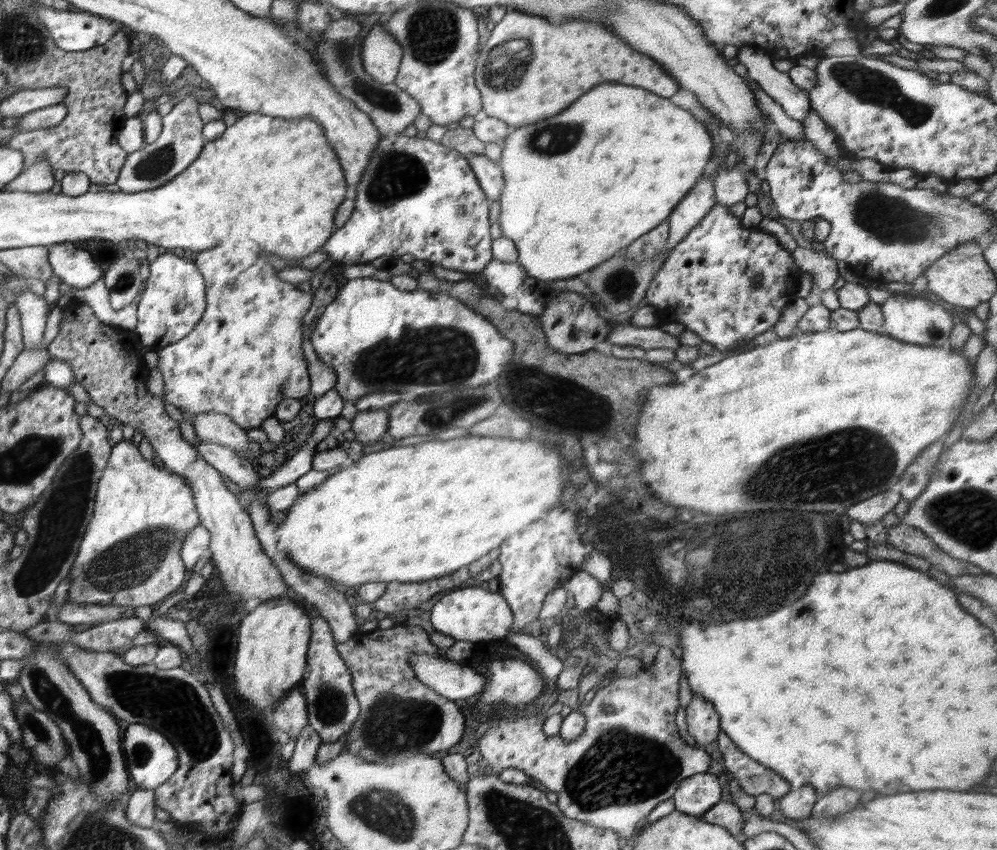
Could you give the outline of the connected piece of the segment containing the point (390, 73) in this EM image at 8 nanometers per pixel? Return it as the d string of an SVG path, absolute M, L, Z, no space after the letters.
M376 23L361 44L363 69L382 84L395 82L395 76L403 57L399 42L383 27Z

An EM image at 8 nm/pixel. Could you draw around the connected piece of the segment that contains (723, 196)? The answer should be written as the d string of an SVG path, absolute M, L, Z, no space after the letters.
M724 163L719 167L714 181L715 201L722 206L732 206L744 201L748 196L746 175L738 168L726 171Z

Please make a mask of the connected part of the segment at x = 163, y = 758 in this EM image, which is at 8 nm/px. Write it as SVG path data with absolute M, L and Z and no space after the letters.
M144 724L128 725L121 743L135 788L155 790L167 782L176 772L179 765L176 749L167 737L158 731L150 730Z

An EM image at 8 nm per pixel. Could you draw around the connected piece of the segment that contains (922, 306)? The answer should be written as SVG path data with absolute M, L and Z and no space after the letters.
M895 294L880 305L882 310L882 329L879 334L889 335L892 338L912 344L924 346L942 346L948 343L948 336L956 322L951 314L942 306L927 301L926 298Z

